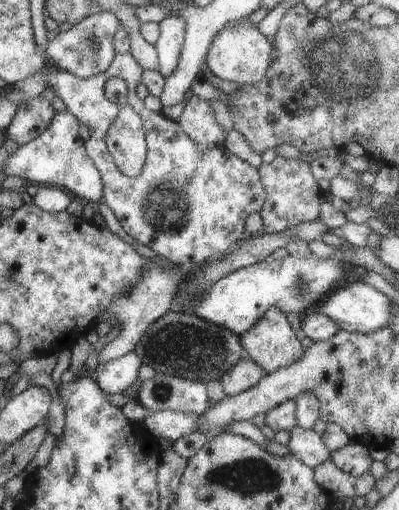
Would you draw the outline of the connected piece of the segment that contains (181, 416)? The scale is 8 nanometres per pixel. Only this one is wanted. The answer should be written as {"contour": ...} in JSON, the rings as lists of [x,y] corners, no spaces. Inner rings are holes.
{"contour":[[[149,411],[143,424],[156,439],[173,443],[177,438],[197,430],[199,416],[201,414],[188,411]]]}

